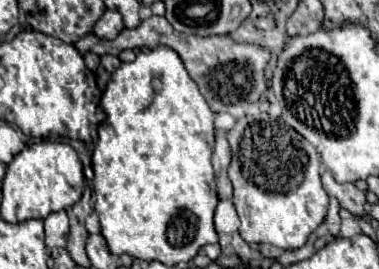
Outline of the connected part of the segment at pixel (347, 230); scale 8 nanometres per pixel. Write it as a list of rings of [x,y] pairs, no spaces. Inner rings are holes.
[[[341,208],[340,209],[340,216],[342,220],[342,225],[338,236],[341,238],[352,238],[352,236],[361,234],[362,231],[359,225],[359,231],[357,230],[357,226],[359,224],[358,219],[355,216],[352,216],[350,212]]]

